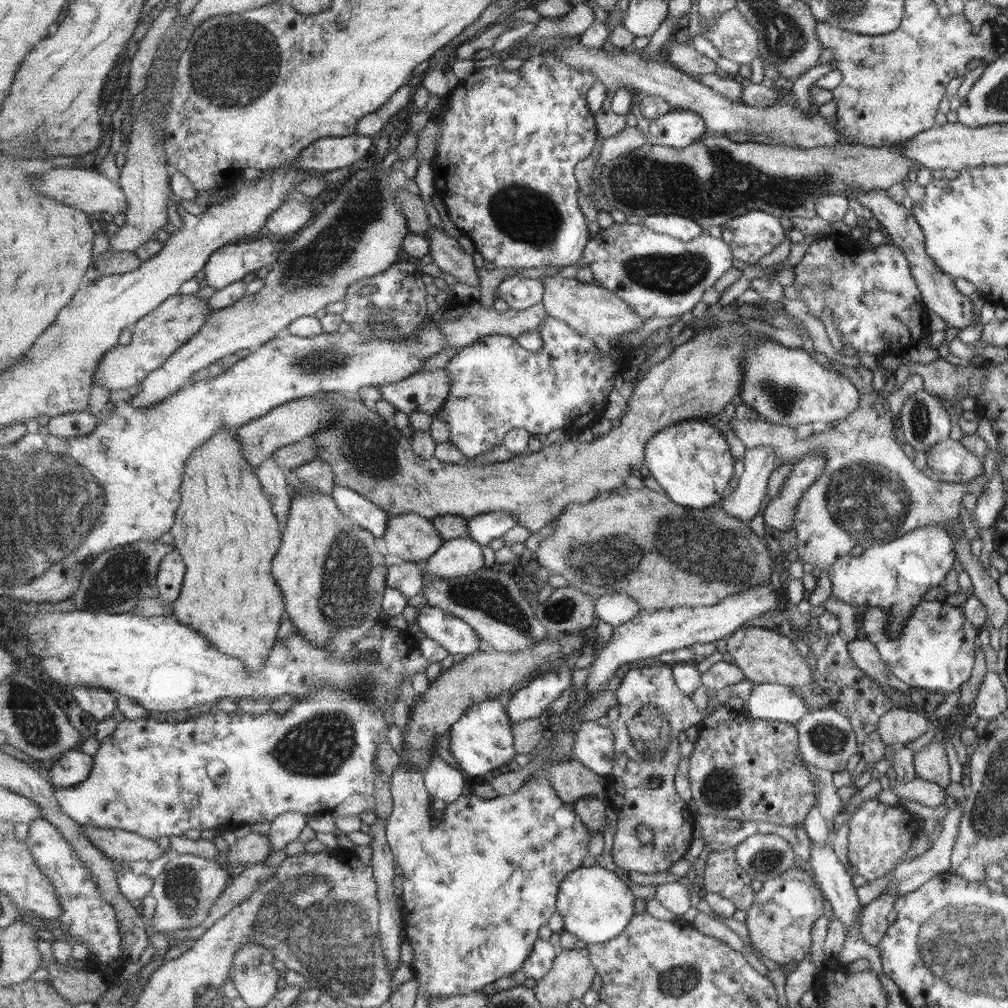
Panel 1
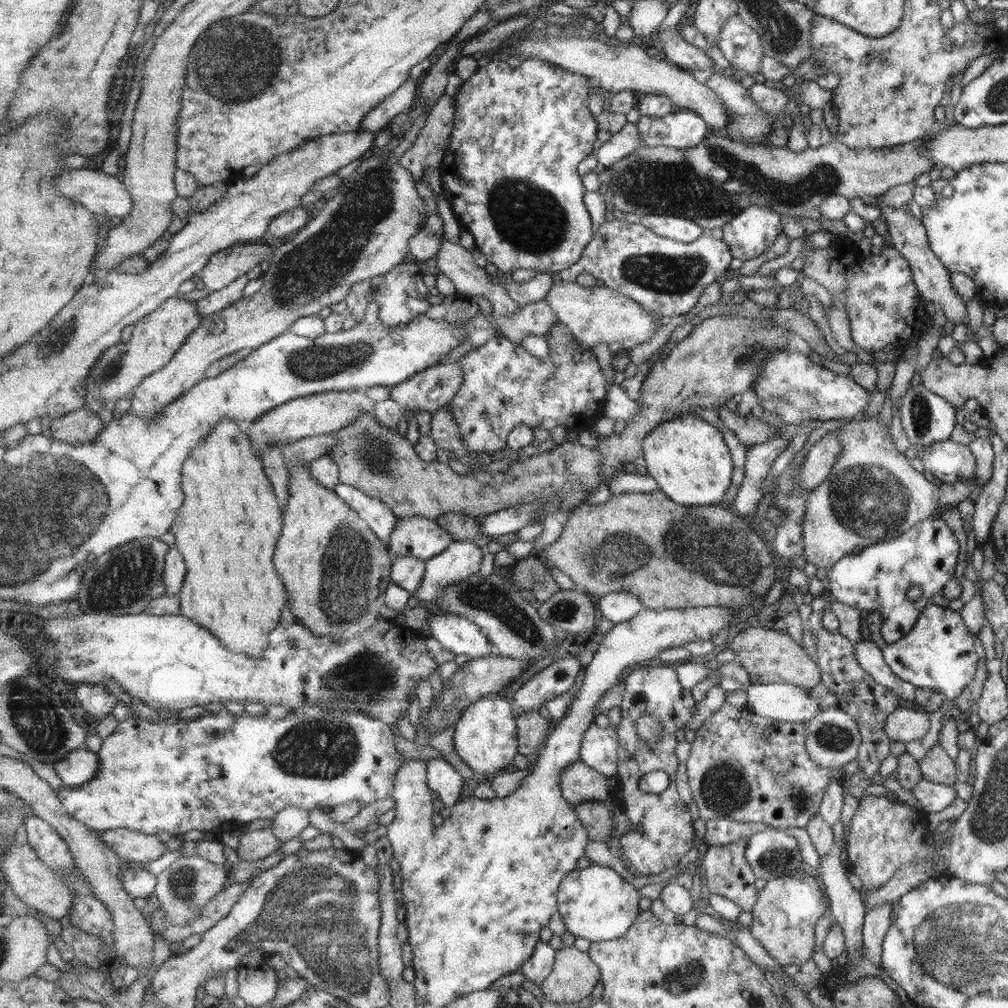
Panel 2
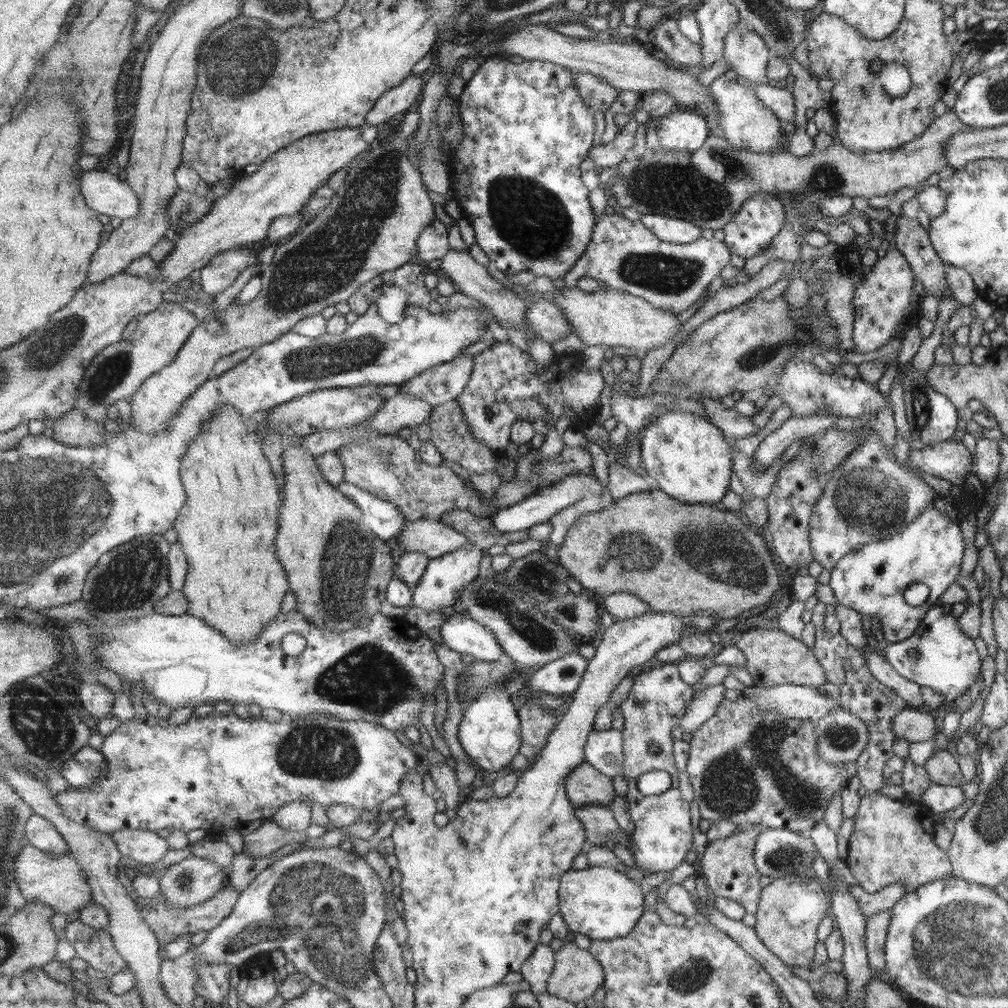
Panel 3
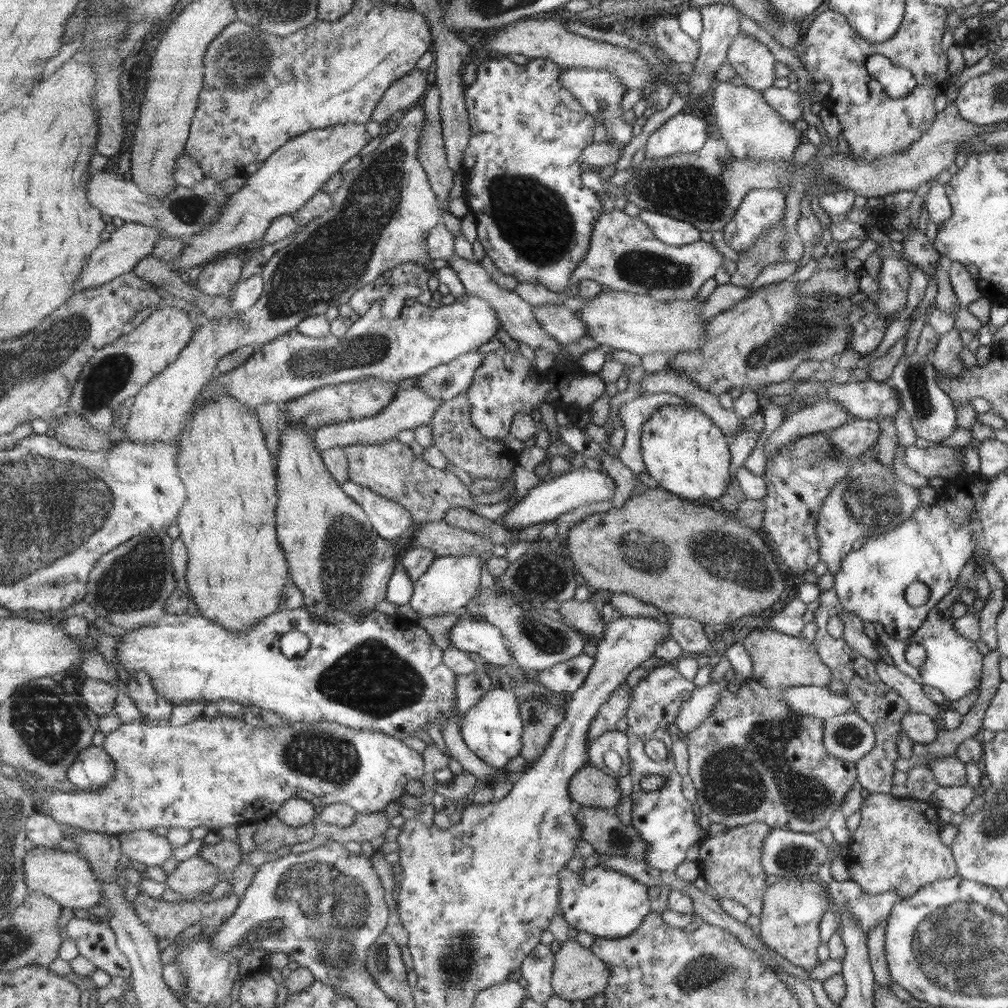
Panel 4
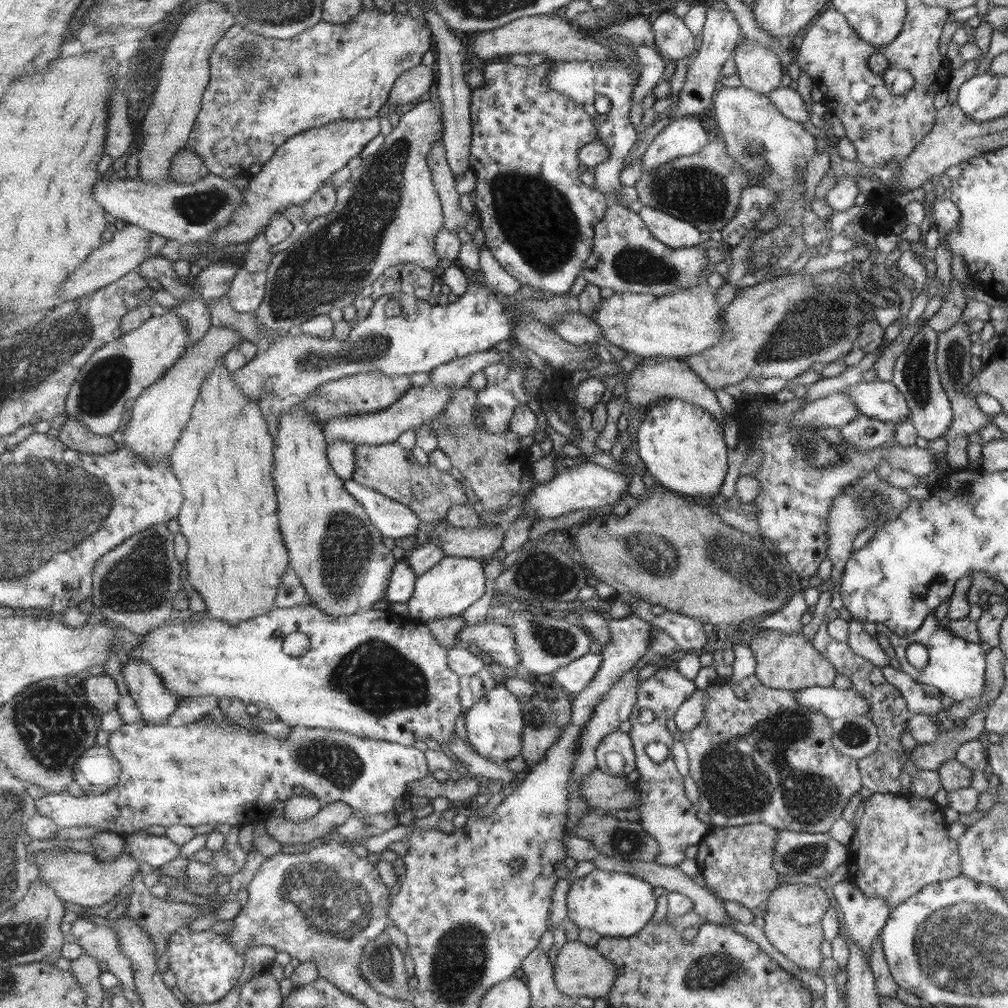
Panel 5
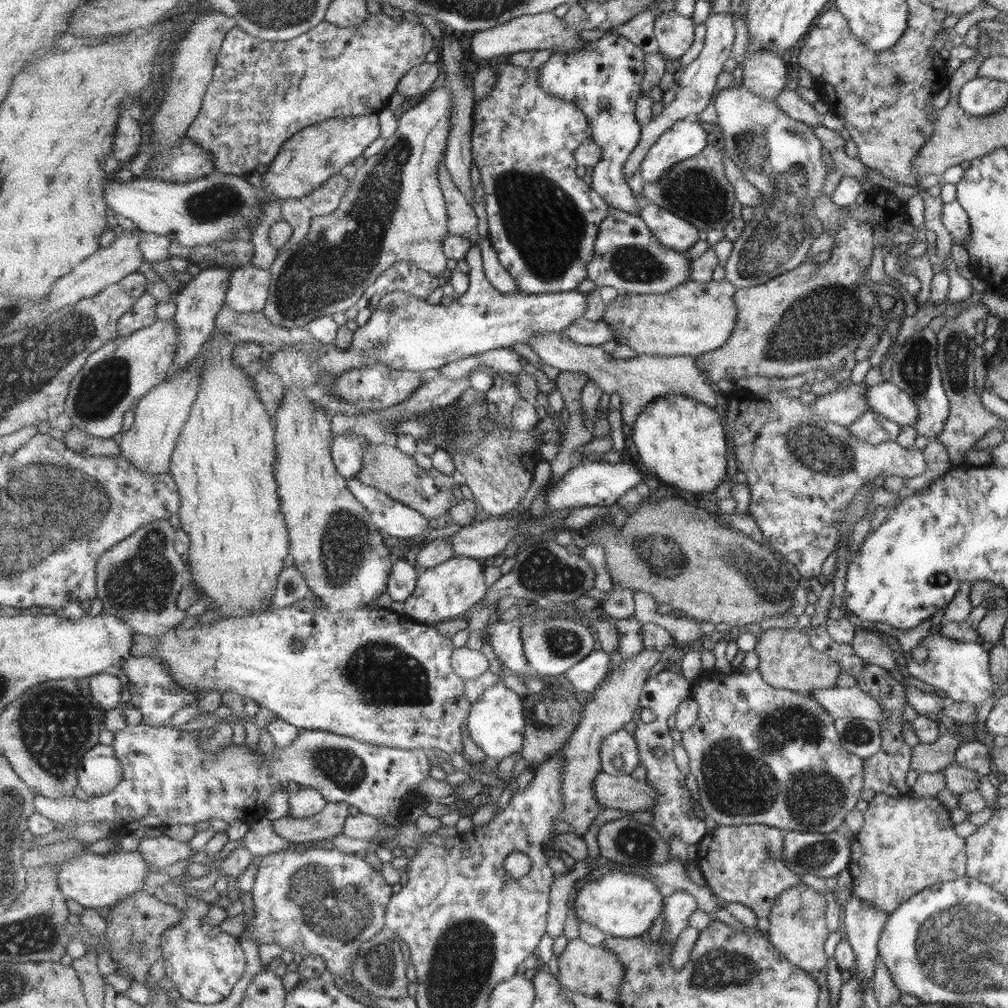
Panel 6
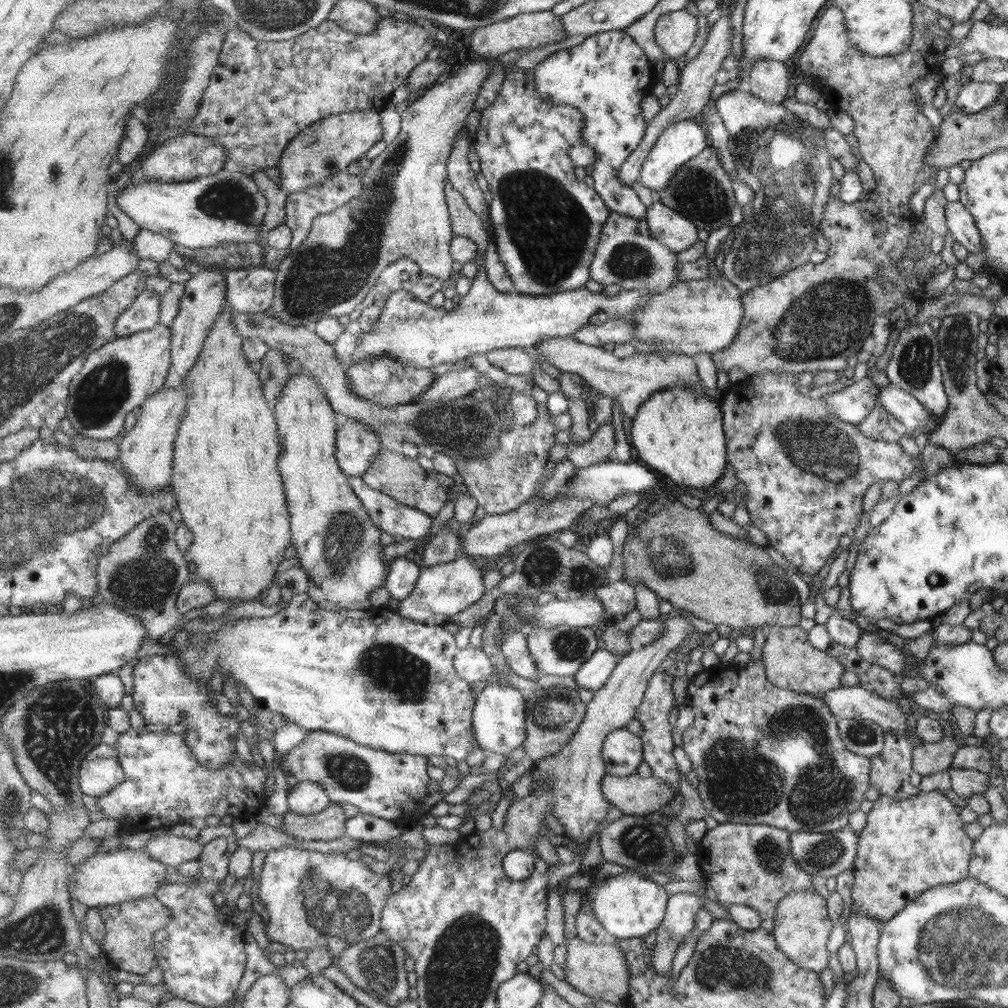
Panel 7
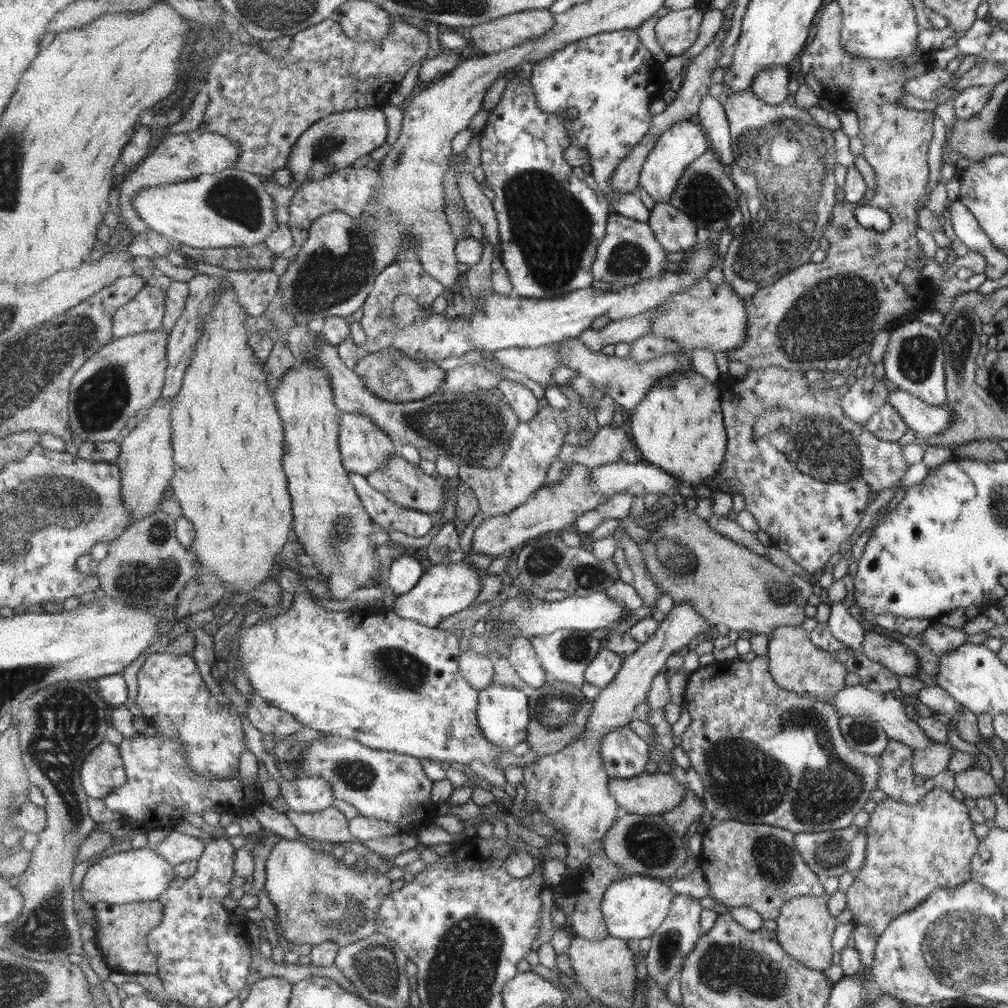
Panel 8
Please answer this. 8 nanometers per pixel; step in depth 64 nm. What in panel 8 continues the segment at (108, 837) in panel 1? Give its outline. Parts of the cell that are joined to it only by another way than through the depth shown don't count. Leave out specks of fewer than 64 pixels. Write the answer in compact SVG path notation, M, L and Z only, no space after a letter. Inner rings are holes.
M172 831L155 852L175 866L186 861L198 862L207 849L207 843L203 836L195 837Z

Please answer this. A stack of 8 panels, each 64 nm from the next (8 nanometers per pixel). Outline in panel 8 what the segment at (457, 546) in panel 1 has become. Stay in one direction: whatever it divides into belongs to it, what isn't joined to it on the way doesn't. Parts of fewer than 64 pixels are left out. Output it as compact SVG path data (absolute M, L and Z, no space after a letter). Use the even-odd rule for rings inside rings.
M470 563L428 564L419 584L411 592L397 596L392 610L401 618L438 628L443 619L472 606L481 589L482 580L479 580L475 567Z

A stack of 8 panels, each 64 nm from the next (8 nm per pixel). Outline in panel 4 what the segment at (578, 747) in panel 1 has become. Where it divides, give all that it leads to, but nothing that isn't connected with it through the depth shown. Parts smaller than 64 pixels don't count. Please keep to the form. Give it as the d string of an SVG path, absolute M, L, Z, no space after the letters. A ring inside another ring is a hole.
M619 729L613 730L599 736L595 742L591 742L588 750L589 761L597 768L605 771L609 775L615 777L627 776L631 772L631 755L629 754L629 737L627 733L620 731ZM613 750L618 753L622 760L623 766L619 772L607 768L605 764L605 752Z

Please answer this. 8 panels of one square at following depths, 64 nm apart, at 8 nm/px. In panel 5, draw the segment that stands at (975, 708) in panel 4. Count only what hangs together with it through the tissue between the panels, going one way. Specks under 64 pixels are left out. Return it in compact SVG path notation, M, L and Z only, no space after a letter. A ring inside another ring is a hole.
M997 647L991 648L985 654L985 676L983 676L985 677L985 686L983 688L983 694L977 700L975 712L967 720L963 720L961 725L954 727L952 730L939 731L932 743L916 744L909 756L911 769L936 771L941 762L954 758L956 755L955 752L960 744L967 742L967 740L975 740L978 738L979 734L984 730L984 716L988 704L993 698L999 696L999 690L1005 684L1005 678L1003 677L1003 664L1005 664L1005 660L1003 651Z

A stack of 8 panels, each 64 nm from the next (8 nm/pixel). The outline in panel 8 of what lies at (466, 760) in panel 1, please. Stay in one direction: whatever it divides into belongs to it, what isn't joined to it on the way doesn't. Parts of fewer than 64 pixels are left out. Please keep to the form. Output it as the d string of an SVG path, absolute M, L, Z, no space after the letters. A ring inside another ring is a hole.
M491 682L479 694L477 710L479 725L487 738L495 745L501 745L507 750L515 748L519 742L527 740L531 722L530 698L528 689L517 689L511 685L501 685Z

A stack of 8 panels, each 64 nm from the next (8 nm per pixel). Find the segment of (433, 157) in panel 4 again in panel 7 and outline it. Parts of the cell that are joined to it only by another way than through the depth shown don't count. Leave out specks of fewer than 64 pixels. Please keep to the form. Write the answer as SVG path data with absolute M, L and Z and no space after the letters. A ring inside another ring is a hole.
M449 178L445 180L445 194L449 203L451 225L456 235L471 238L479 245L479 252L483 263L487 256L487 248L492 240L489 230L485 230L485 224L477 212L473 212L467 204L467 200L459 190L453 188Z

